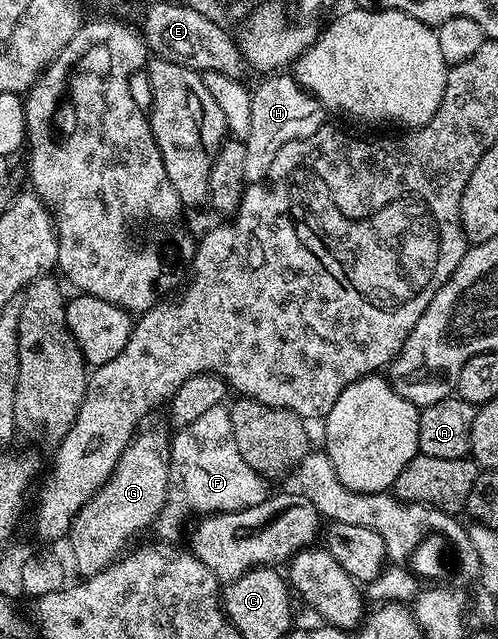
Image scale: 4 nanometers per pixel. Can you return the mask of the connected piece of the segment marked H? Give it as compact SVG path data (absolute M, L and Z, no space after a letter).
M276 73L260 88L252 91L250 105L250 137L244 140L246 145L246 180L248 183L259 183L266 177L278 149L295 139L305 139L313 135L319 127L325 126L325 108L300 82L288 73Z

